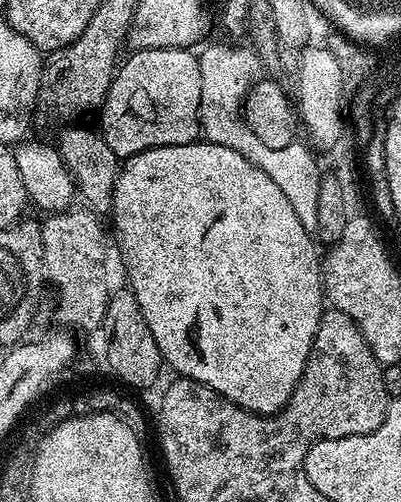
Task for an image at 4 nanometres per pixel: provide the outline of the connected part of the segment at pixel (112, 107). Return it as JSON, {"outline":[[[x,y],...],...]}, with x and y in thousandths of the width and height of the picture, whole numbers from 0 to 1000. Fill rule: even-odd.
{"outline":[[[479,96],[347,98],[299,124],[262,207],[247,219],[252,273],[297,317],[387,293],[464,289],[494,279],[499,249],[499,125]]]}

